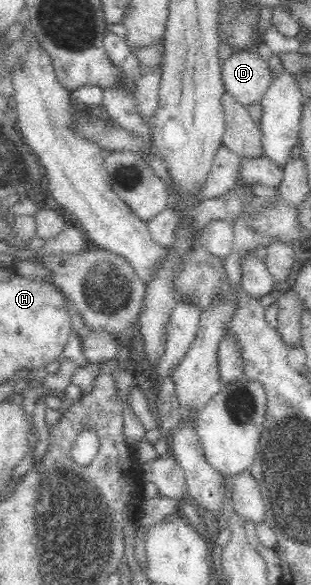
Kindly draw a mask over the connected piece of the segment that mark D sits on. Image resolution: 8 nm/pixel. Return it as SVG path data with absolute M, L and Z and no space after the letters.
M256 49L233 52L222 62L224 91L245 106L260 103L273 77Z

